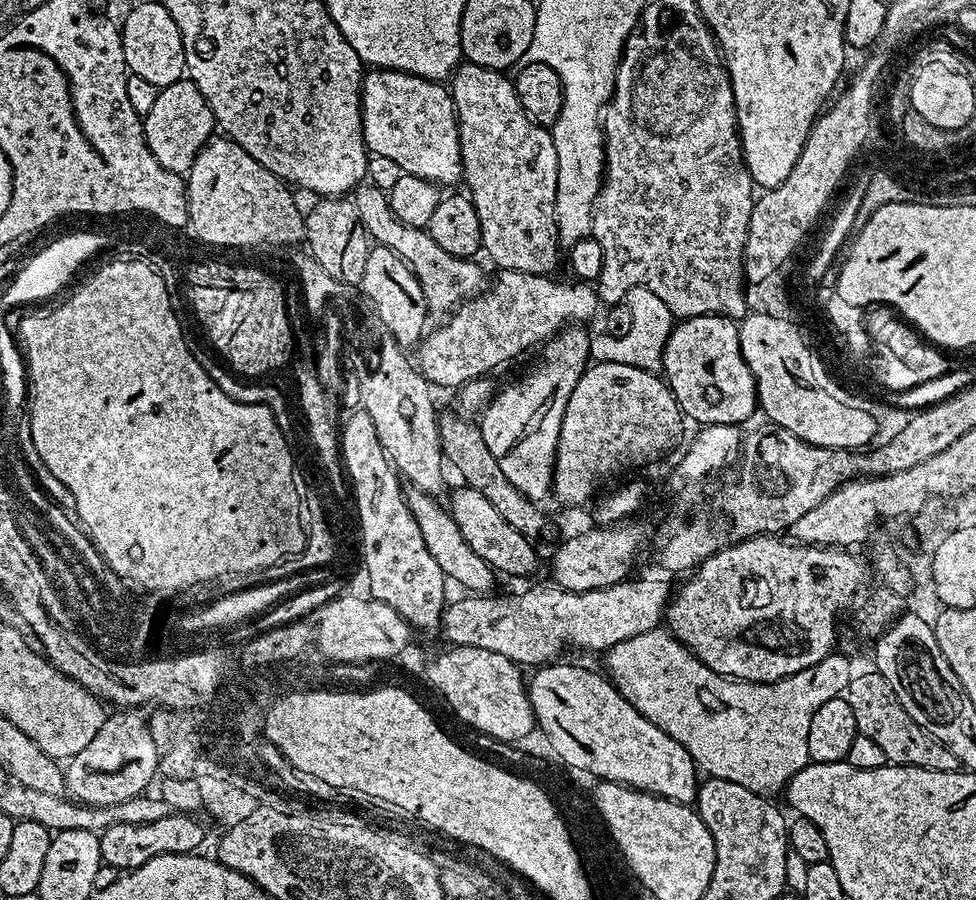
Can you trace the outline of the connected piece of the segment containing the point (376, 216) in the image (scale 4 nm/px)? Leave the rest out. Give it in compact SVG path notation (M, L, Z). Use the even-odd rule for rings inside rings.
M360 186L355 189L354 199L358 206L358 218L362 218L362 226L367 230L369 237L379 247L394 250L410 270L414 270L414 278L418 278L418 284L422 286L422 294L426 298L426 306L429 313L447 317L456 311L459 304L477 296L485 287L486 276L475 263L475 259L467 256L455 256L446 254L434 238L430 238L427 230L422 228L411 228L396 218L394 210L390 210L388 194L380 188L371 186Z

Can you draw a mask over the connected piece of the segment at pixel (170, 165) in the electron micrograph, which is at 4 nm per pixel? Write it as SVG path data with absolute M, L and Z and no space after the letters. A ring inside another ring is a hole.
M187 79L179 84L171 84L158 94L158 102L154 102L150 114L143 117L144 137L146 146L154 158L166 170L186 174L192 169L196 155L204 149L207 141L213 139L216 119L211 110L205 105L202 90Z

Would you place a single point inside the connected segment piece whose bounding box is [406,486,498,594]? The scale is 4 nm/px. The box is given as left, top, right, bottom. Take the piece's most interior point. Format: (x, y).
(444, 542)

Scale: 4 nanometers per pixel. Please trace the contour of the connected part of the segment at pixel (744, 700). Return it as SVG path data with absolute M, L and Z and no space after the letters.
M657 630L655 632L647 632L646 634L638 634L634 638L626 638L626 642L618 642L614 647L608 649L606 659L608 659L607 675L612 683L615 684L617 690L645 718L650 722L654 722L654 726L658 726L658 730L666 730L666 734L670 734L670 738L674 738L674 742L681 744L694 758L696 767L701 773L708 772L704 774L707 774L713 780L738 782L738 786L746 786L746 790L754 790L760 796L767 796L769 798L775 797L775 792L783 793L788 781L794 778L794 774L798 774L798 770L802 770L810 763L808 758L810 718L814 718L815 712L818 711L818 706L823 706L826 702L830 702L830 698L844 696L848 691L848 683L854 675L854 667L852 668L851 662L844 656L833 654L806 670L798 670L798 674L782 678L777 684L752 684L748 680L730 680L727 676L719 676L714 670L710 670L710 666L706 666L684 644L678 643L675 636L667 630Z

